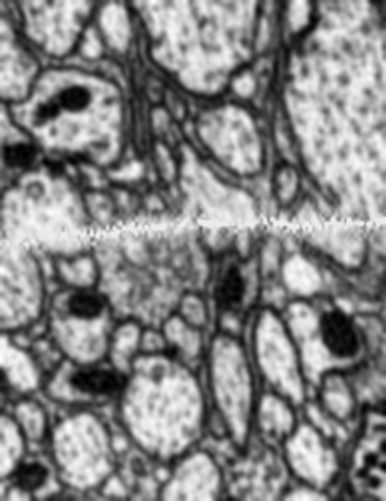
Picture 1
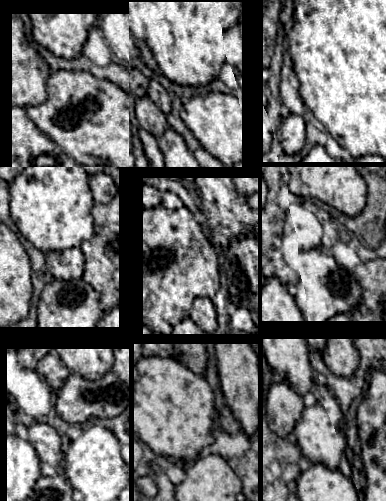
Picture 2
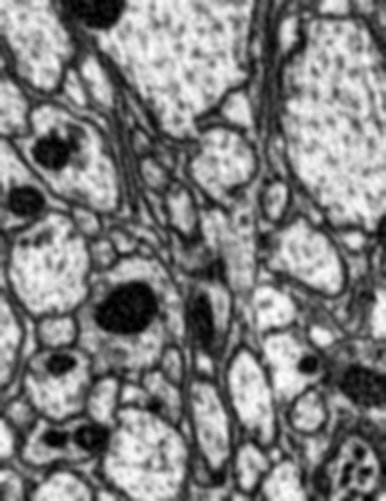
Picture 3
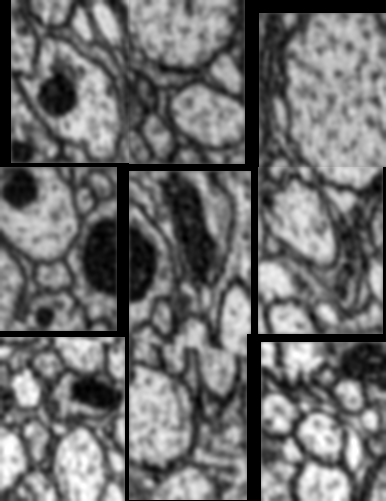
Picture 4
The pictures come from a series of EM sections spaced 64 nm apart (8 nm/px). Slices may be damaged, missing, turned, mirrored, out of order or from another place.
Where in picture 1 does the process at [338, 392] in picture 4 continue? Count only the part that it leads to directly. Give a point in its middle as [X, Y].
[338, 399]

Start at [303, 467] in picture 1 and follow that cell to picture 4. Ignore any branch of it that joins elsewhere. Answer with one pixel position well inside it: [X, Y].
[320, 433]

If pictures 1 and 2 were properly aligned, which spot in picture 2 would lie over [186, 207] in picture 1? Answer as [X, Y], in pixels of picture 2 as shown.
[204, 203]

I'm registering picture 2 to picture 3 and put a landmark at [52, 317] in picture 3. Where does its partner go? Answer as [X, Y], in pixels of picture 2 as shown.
[60, 248]

